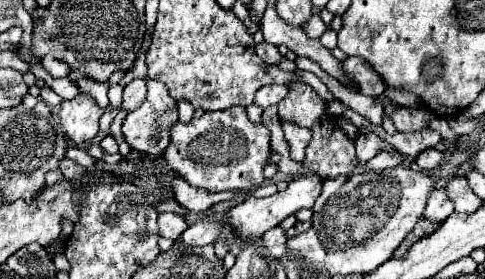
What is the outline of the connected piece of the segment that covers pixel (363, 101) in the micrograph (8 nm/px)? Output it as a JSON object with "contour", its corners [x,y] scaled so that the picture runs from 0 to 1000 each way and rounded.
{"contour":[[[612,204],[608,229],[614,251],[641,254],[678,315],[678,330],[699,351],[711,380],[728,387],[732,401],[740,401],[744,416],[753,416],[761,437],[769,444],[786,444],[786,416],[790,416],[790,373],[773,351],[748,344],[748,337],[728,337],[724,323],[707,315],[703,301],[695,301],[691,280],[668,258],[652,222],[635,208]]]}

